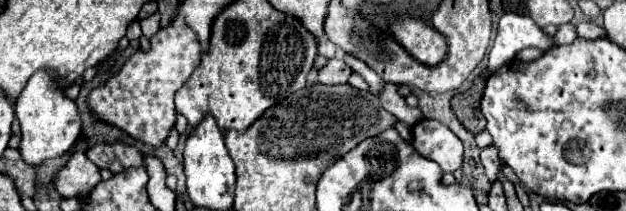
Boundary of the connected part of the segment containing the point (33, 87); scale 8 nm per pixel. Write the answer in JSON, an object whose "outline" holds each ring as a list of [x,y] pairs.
{"outline":[[[40,69],[28,79],[24,91],[16,99],[16,117],[22,127],[20,155],[30,165],[40,165],[46,159],[64,155],[72,149],[82,131],[80,111],[76,103],[64,95],[64,87],[58,87],[56,81],[58,77],[54,71]]]}

